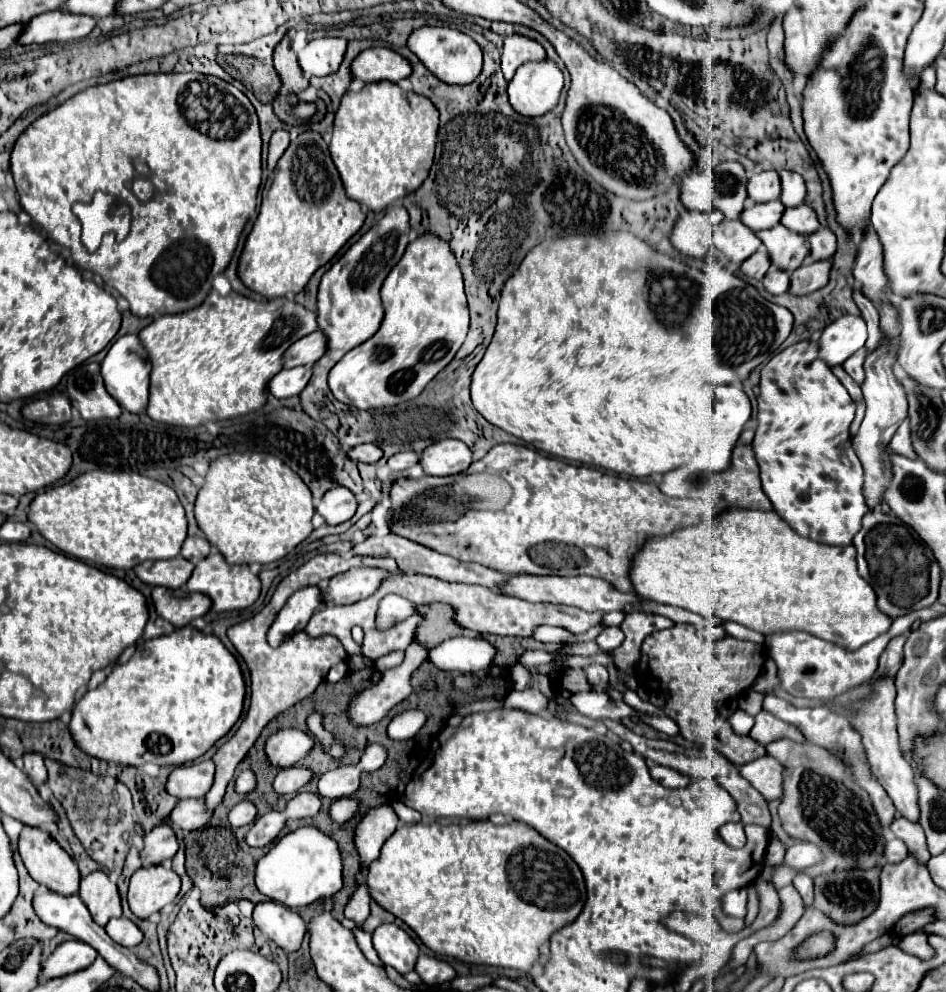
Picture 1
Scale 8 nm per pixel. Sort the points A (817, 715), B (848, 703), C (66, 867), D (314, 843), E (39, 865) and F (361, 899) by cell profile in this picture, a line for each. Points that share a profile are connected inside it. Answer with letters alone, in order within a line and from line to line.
A
B
C E
D
F

